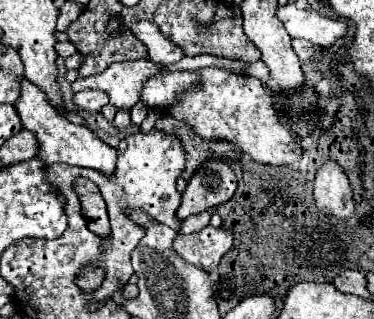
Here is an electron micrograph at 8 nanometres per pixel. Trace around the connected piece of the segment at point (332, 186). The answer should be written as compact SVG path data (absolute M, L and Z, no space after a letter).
M332 158L322 162L316 172L314 202L320 212L338 220L348 220L356 210L350 180L344 168Z

